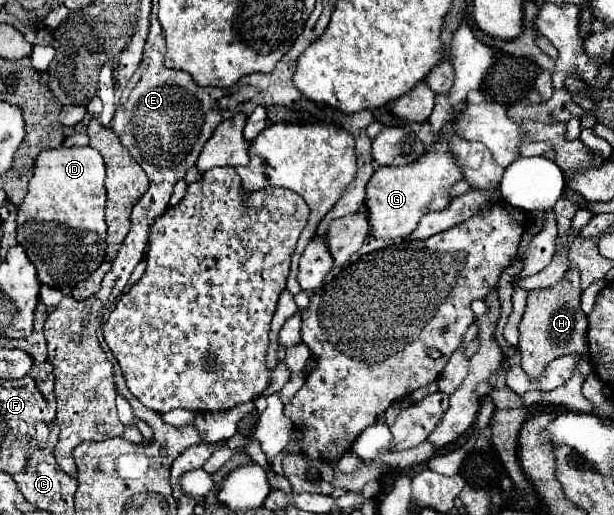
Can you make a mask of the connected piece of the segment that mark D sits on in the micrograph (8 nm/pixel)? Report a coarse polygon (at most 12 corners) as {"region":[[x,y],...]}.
{"region":[[43,150],[23,212],[53,224],[41,284],[69,294],[105,256],[97,150]]}

